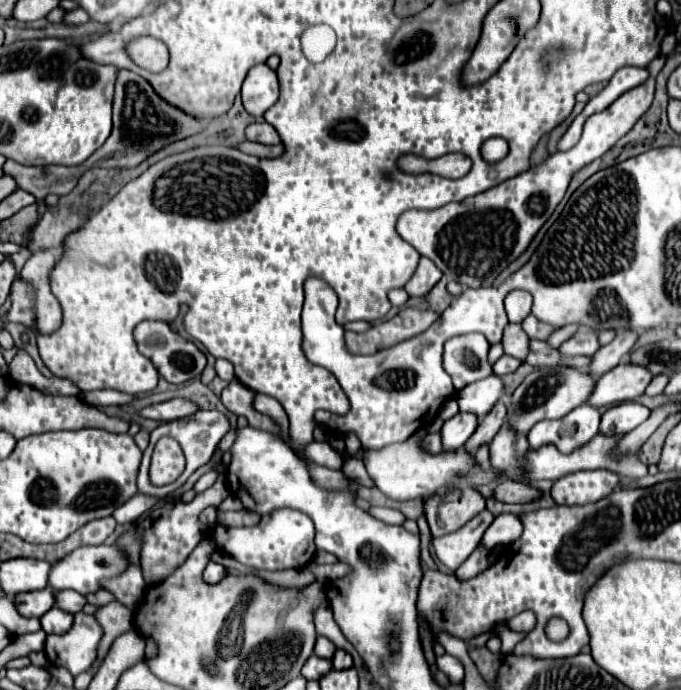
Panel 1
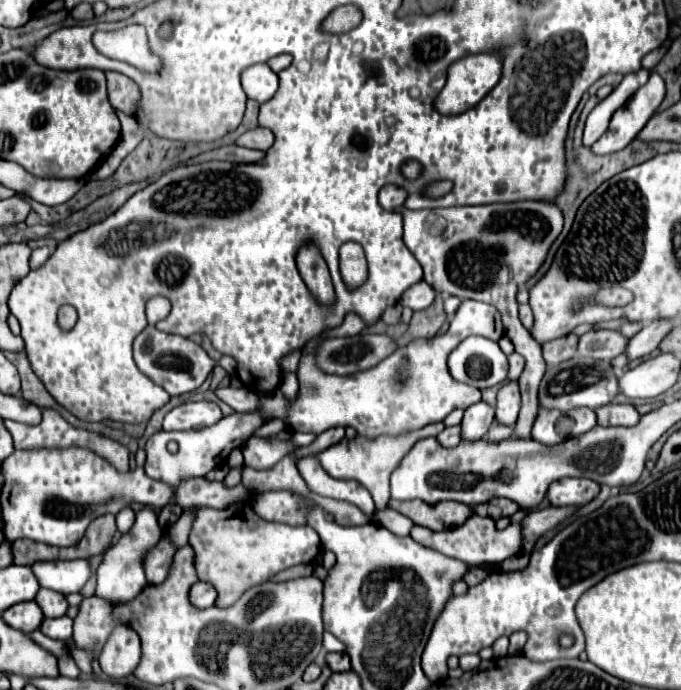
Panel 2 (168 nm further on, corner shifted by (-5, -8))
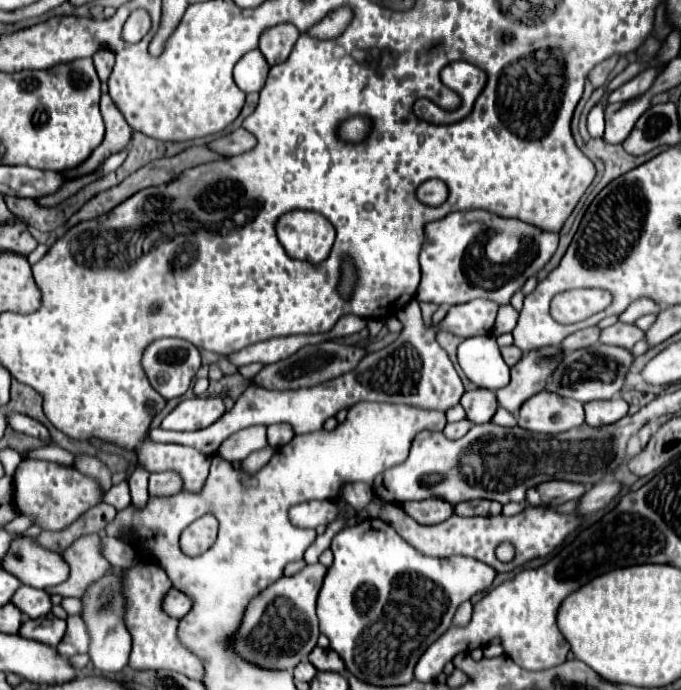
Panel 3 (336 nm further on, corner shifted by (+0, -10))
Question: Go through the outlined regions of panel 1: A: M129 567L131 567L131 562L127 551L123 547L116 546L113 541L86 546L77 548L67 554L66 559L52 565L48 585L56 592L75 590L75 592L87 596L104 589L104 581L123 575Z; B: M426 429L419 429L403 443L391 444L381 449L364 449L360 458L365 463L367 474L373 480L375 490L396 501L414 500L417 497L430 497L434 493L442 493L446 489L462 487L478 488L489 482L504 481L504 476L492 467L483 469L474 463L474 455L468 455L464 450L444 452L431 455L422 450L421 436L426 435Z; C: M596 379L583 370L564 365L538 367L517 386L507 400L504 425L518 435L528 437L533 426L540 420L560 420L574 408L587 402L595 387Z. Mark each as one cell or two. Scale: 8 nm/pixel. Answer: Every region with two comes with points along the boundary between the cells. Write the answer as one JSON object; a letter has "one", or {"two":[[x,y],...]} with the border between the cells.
{"A":"one","B":"one","C":"one"}

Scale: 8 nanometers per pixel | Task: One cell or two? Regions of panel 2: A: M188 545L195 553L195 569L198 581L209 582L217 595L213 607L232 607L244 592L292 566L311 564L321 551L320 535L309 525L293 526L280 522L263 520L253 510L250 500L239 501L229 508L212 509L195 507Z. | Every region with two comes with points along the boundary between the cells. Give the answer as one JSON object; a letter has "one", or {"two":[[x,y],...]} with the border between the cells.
{"A":"one"}

